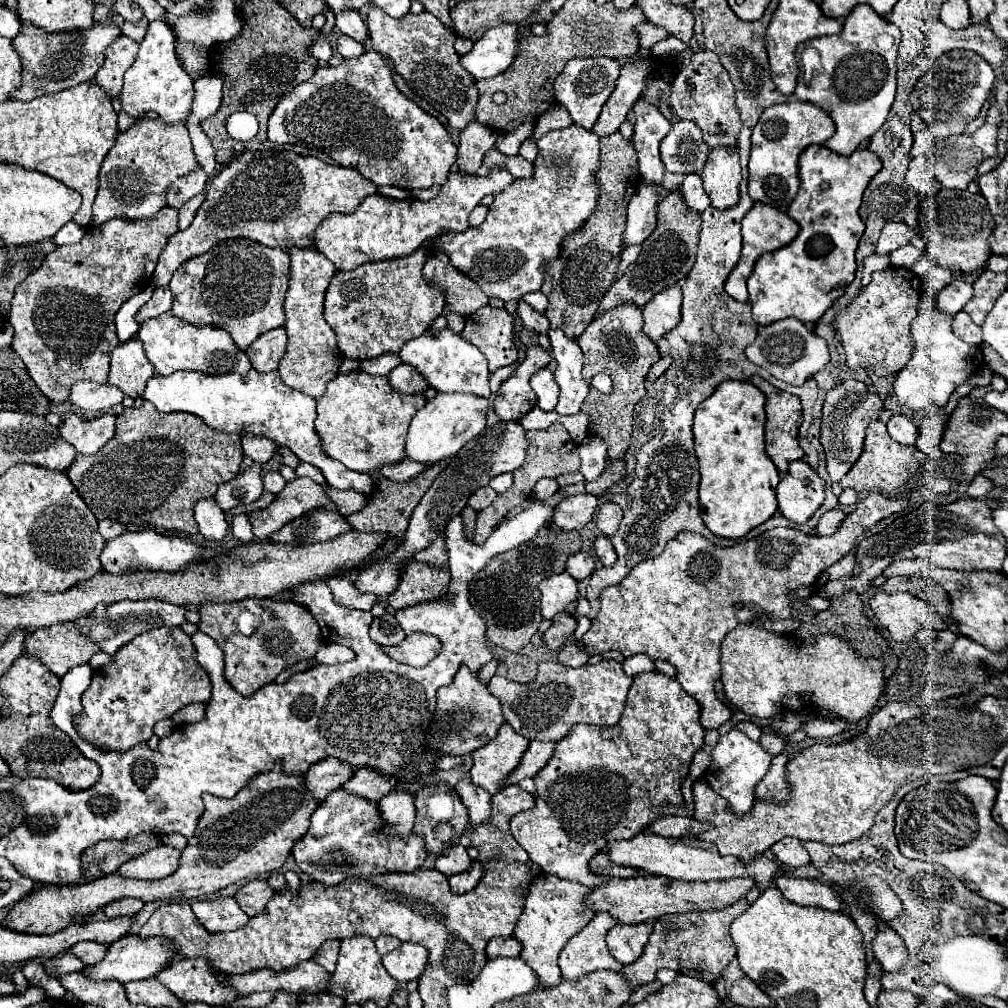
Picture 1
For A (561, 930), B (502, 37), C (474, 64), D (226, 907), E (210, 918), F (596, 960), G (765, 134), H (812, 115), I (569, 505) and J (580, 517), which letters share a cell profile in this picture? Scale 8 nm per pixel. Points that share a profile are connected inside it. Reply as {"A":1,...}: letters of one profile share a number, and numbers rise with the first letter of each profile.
{"A":1,"B":2,"C":2,"D":3,"E":3,"F":4,"G":5,"H":5,"I":6,"J":6}

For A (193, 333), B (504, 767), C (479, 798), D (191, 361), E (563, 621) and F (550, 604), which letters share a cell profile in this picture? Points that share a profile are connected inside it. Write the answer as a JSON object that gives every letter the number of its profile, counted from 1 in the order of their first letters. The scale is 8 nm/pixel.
{"A":1,"B":2,"C":3,"D":1,"E":4,"F":5}

